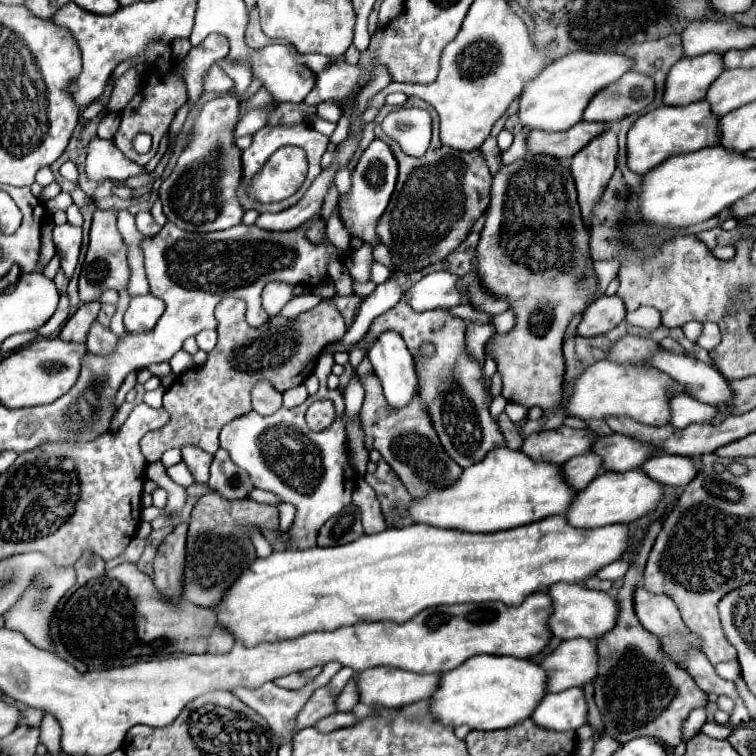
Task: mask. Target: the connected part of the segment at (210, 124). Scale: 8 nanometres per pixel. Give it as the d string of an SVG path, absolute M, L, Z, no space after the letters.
M227 94L221 98L209 100L201 108L201 112L191 128L189 142L183 148L181 156L177 158L177 164L175 164L171 176L163 180L163 184L159 188L159 198L163 200L163 214L167 216L169 222L179 226L181 230L215 232L215 230L227 230L231 226L241 224L241 218L245 214L243 206L239 206L239 200L237 200L237 188L241 184L241 150L233 142L233 130L235 130L237 122L239 122L239 98L237 96Z

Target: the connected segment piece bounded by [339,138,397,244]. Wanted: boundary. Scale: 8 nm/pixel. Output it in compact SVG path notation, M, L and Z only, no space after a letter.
M375 138L371 142L371 146L363 152L359 164L355 166L355 172L351 176L353 188L351 188L349 196L339 198L339 214L341 214L343 222L347 224L347 228L353 236L357 236L369 244L379 242L379 238L375 234L375 222L381 218L381 214L385 212L385 208L389 204L389 198L391 198L393 188L395 188L395 180L397 180L395 156L383 140Z

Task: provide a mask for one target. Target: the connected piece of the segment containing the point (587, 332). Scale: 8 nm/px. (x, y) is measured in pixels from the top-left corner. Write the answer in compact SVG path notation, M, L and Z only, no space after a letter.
M601 296L593 302L577 328L579 336L597 336L613 330L625 318L625 304L619 296Z

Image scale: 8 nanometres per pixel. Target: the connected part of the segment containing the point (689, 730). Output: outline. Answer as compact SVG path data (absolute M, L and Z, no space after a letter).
M695 708L695 710L689 714L689 718L685 720L685 724L683 724L683 740L693 738L693 736L701 730L701 726L705 724L705 720L707 720L705 708Z

